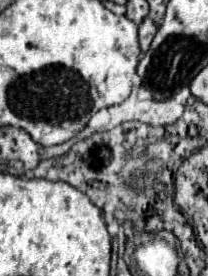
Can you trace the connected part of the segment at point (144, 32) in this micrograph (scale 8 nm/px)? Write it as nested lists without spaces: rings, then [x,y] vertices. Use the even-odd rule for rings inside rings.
[[[145,18],[145,20],[141,22],[141,26],[139,26],[139,42],[141,42],[141,50],[143,50],[143,52],[149,50],[149,44],[151,44],[151,40],[153,40],[155,32],[157,32],[157,24],[155,24],[151,18]]]

